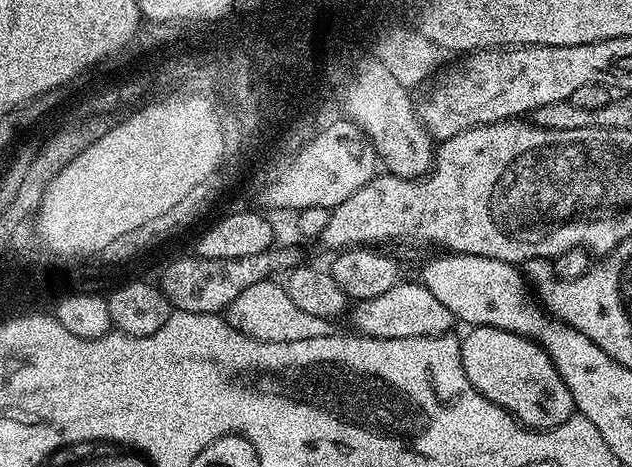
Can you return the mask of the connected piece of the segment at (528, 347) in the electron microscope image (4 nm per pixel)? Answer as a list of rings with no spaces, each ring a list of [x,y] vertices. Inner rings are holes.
[[[474,325],[468,332],[461,337],[463,371],[484,400],[486,397],[491,404],[506,409],[510,418],[518,417],[524,428],[538,431],[559,427],[574,416],[571,391],[547,350],[537,341],[486,325]]]

